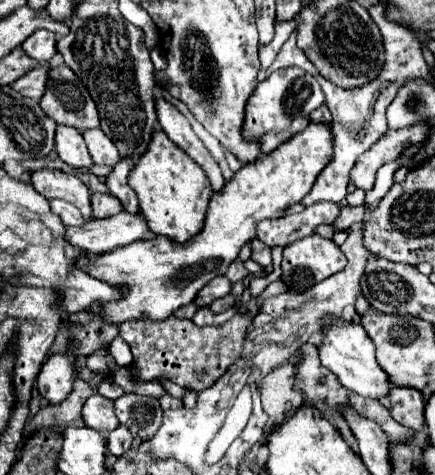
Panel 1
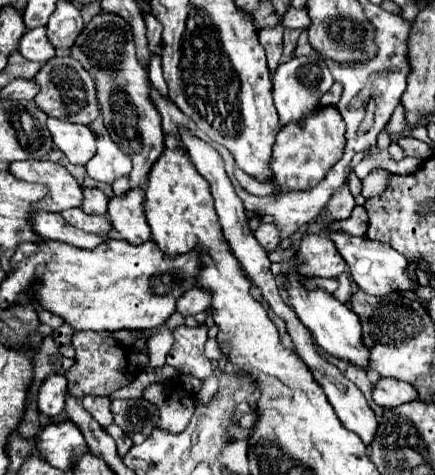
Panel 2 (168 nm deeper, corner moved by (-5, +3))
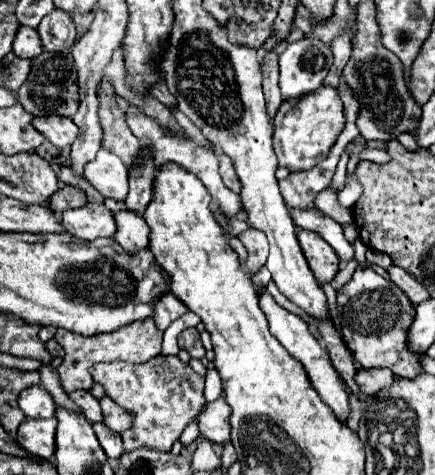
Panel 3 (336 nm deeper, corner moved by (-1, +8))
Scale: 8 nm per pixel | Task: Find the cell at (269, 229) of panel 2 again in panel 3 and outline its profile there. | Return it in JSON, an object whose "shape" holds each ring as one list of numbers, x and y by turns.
{"shape":[[245,230,237,236,241,240,241,244,247,248,247,260,243,264,243,268,249,272,249,274,257,274,261,270,261,266,265,264,267,260,267,254,269,254,269,244,265,240,265,234,261,234,259,230]]}

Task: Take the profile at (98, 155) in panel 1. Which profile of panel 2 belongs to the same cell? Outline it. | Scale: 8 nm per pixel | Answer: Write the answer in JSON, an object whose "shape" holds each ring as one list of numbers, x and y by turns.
{"shape":[[101,133,97,137,97,153,93,159,85,165,89,177,103,181,103,183,113,183,113,179,121,175,129,175,131,171,131,161,129,157,111,141,107,133]]}

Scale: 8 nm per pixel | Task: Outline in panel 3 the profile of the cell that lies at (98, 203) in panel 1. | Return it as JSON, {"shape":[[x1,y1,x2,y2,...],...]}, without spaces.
{"shape":[[63,186,59,188,51,198,47,208,53,208,53,212,65,212,69,208,81,208,85,204,85,194,75,186]]}

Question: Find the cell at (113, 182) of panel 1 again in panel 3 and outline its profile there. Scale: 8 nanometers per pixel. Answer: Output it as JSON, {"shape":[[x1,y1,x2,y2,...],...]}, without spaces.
{"shape":[[121,210,115,214,115,222,119,226,115,234,115,242,125,248,129,254,137,254,137,250,149,246,149,226,135,212]]}

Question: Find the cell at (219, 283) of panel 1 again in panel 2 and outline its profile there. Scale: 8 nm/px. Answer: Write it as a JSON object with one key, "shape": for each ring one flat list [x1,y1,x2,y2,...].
{"shape":[[195,287,195,289,187,291,177,301,177,311,187,317,187,315,197,315,201,311,207,311,209,305,211,305,211,293,205,291,205,289,201,289,201,287]]}

